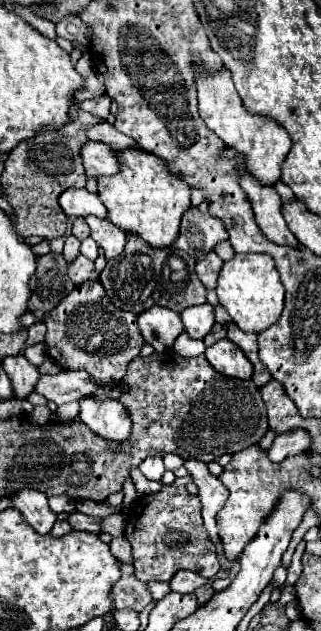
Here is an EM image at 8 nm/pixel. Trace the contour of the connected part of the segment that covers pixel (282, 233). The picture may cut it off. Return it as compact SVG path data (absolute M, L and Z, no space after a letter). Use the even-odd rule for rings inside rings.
M266 186L266 190L252 188L250 202L254 208L256 224L270 242L290 248L302 248L282 216L282 198L272 186Z

